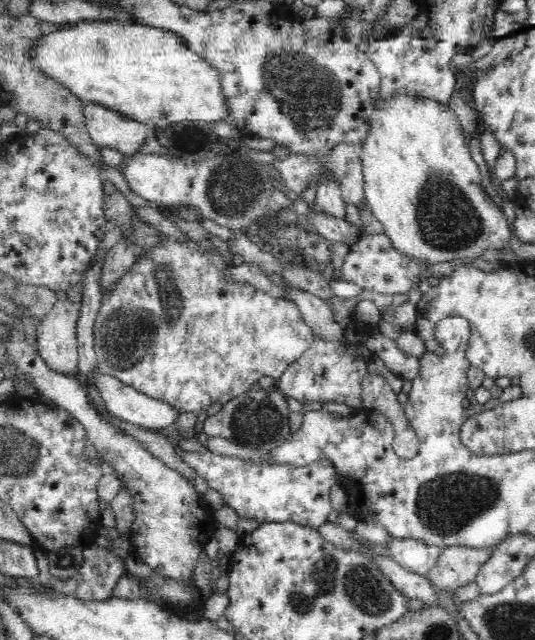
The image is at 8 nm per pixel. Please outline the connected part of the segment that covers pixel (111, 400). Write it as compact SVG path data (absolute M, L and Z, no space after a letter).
M97 373L88 380L88 384L95 385L103 403L105 403L106 410L113 413L118 419L123 419L135 425L141 425L146 428L153 428L156 430L163 429L163 427L171 427L179 421L180 413L178 409L173 407L173 404L159 400L153 396L147 396L143 392L139 392L137 388L131 385L125 385L119 378L109 374Z

